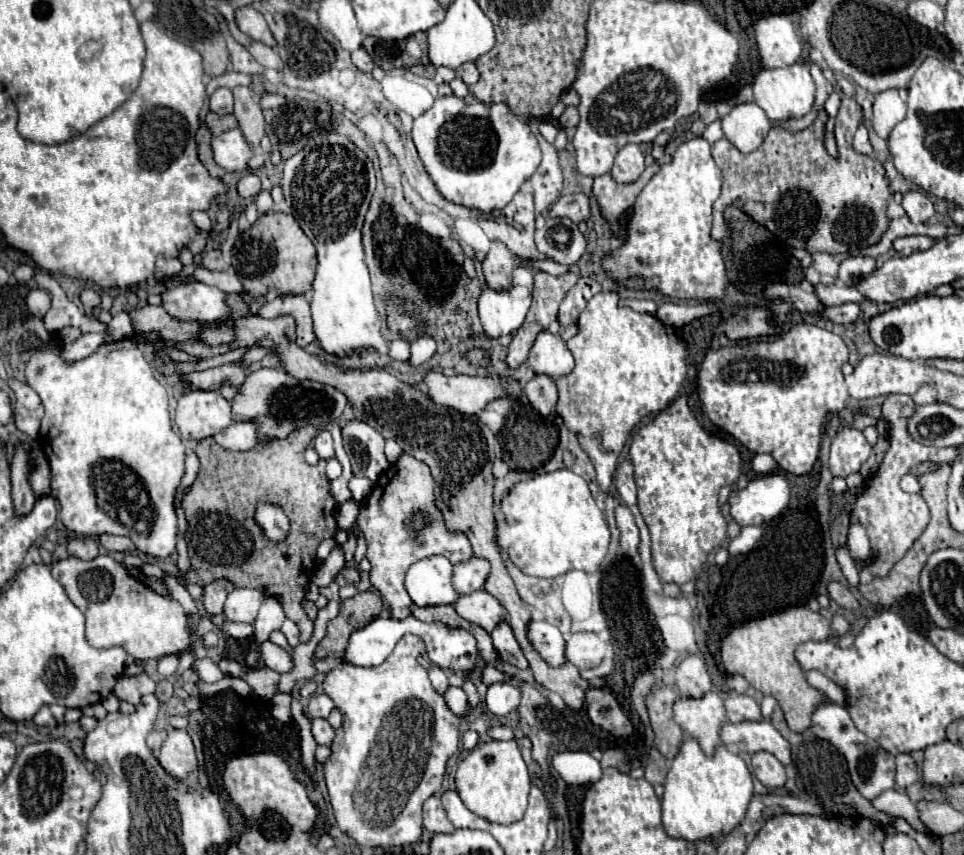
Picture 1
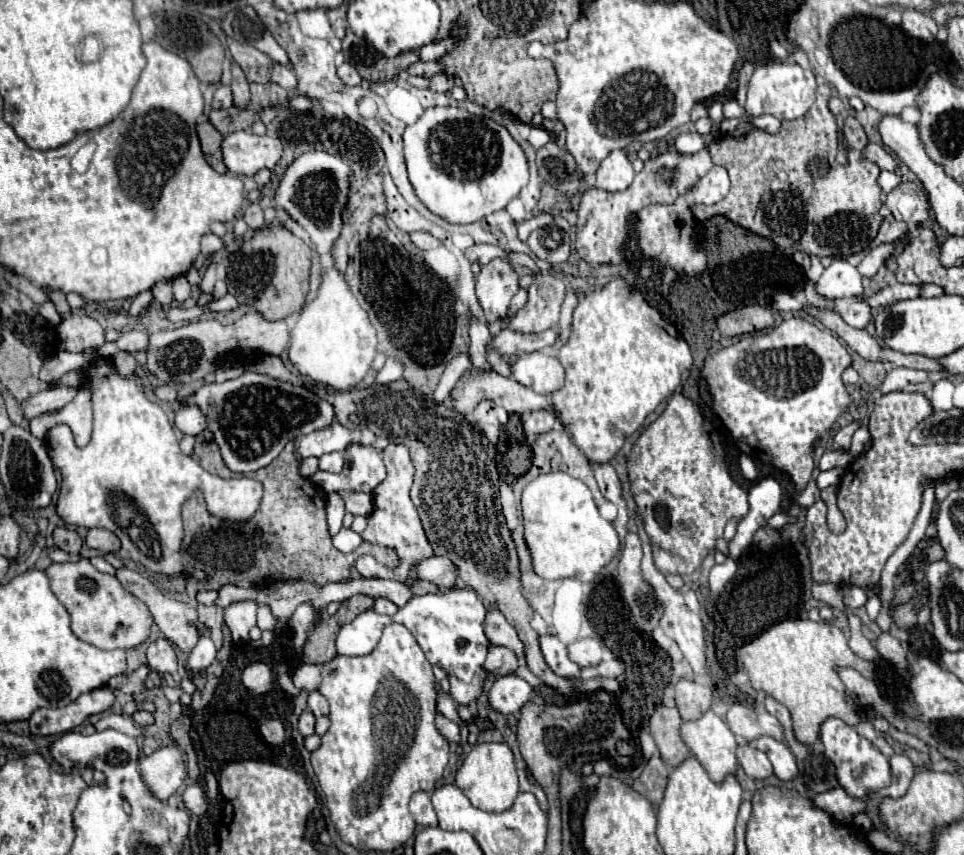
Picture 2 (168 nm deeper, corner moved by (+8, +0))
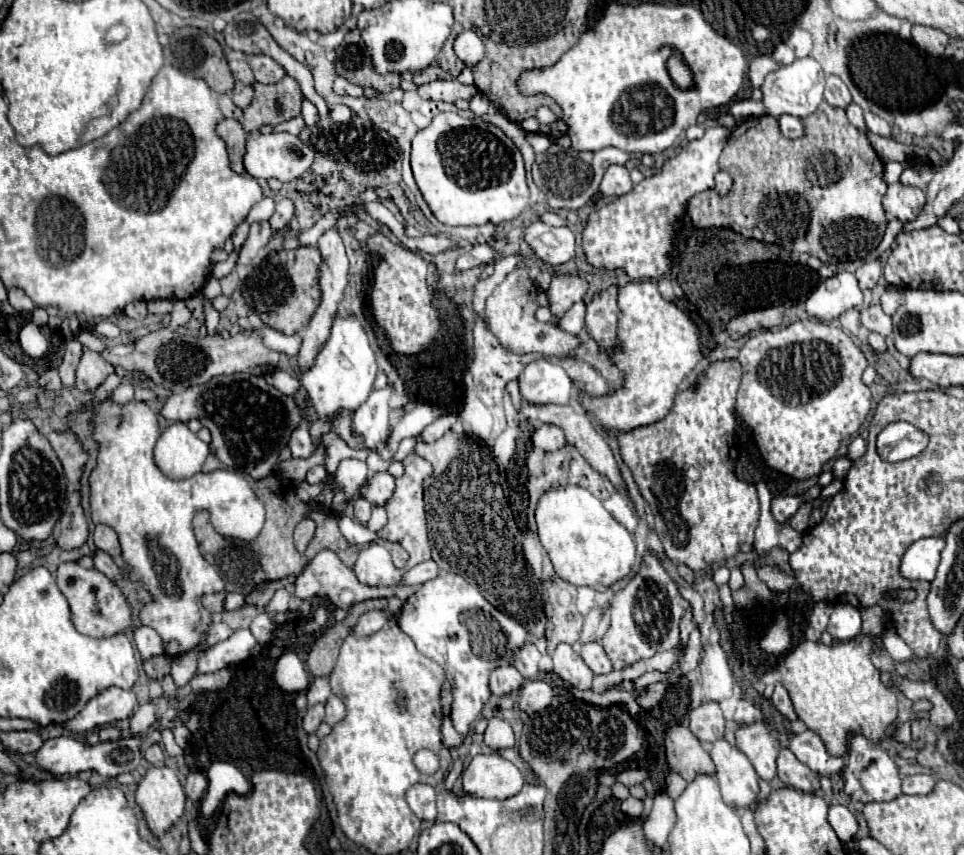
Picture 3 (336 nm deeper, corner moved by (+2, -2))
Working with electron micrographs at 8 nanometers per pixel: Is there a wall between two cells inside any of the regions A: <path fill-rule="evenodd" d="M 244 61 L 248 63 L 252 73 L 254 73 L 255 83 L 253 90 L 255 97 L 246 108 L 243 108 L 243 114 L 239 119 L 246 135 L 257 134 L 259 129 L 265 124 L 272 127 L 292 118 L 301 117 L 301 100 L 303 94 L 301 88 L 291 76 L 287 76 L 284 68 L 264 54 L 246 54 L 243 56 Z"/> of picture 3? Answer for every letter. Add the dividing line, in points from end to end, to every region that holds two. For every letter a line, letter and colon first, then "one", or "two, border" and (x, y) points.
A: two, border (286, 76), (284, 75), (274, 83), (255, 82)

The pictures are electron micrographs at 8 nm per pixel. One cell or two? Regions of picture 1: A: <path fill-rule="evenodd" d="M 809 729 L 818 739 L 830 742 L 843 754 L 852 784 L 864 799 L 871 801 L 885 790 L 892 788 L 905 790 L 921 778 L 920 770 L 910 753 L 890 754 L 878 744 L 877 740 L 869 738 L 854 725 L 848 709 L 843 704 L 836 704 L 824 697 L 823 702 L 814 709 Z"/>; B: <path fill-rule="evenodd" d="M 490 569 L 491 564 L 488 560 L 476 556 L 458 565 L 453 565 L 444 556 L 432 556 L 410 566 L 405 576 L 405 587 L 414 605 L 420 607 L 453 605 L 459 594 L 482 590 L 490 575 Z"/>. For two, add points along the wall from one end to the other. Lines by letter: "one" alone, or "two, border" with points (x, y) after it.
A: two, border (895, 755), (894, 784), (896, 787)
B: two, border (453, 565), (453, 587), (459, 593)

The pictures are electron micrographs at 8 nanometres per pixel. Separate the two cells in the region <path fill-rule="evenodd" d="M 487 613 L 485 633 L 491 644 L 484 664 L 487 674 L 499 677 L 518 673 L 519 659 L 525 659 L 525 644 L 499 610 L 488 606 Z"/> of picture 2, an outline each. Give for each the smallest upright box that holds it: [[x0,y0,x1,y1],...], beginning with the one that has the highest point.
[[485,607,525,659],[484,646,519,676]]

